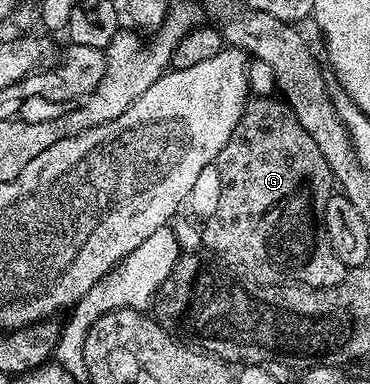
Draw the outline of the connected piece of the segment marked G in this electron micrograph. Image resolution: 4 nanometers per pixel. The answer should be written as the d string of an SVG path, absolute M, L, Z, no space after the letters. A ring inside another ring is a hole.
M251 98L246 104L246 112L240 117L236 129L232 129L232 137L228 137L228 145L224 145L224 149L220 149L216 160L216 168L218 167L218 204L214 207L214 216L202 227L202 241L205 250L210 250L207 252L218 257L225 257L227 260L235 259L235 261L230 261L241 265L253 278L267 285L335 287L348 274L348 269L340 261L340 257L336 257L336 249L332 249L332 241L326 232L326 210L331 195L335 194L336 180L328 161L324 161L324 153L320 153L320 145L316 145L316 141L312 141L312 137L306 132L304 125L300 125L300 121L294 110L291 109L290 104L281 98L278 98L279 100L274 98Z

